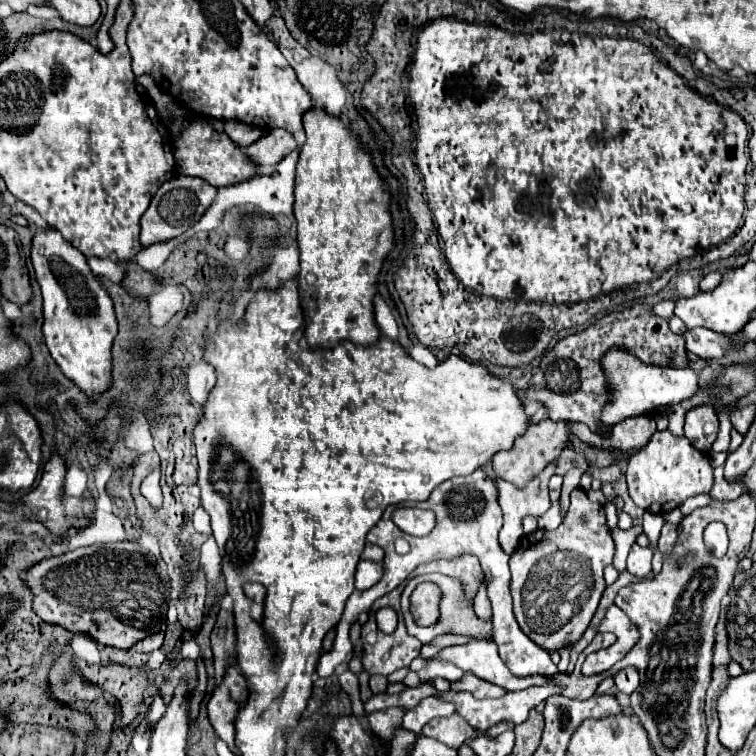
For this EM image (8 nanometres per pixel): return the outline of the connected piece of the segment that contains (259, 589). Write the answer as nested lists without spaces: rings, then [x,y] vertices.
[[[245,584],[243,586],[243,592],[245,592],[245,596],[247,598],[251,598],[255,604],[259,604],[261,608],[263,608],[263,602],[265,602],[265,586],[261,586],[261,584]]]

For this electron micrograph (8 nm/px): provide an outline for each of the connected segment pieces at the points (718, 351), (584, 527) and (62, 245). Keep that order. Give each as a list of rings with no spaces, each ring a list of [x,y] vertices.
[[[693,328],[683,334],[685,348],[703,360],[721,358],[727,350],[727,336],[709,332],[705,328]]]
[[[581,488],[571,492],[571,506],[557,530],[537,530],[523,536],[509,560],[513,614],[521,630],[543,650],[557,652],[581,640],[605,590],[603,570],[613,562],[615,542],[601,504],[589,502]]]
[[[53,228],[35,234],[31,262],[43,292],[43,336],[53,360],[89,398],[107,392],[113,384],[111,346],[117,336],[117,318],[109,294],[95,280],[85,256]]]

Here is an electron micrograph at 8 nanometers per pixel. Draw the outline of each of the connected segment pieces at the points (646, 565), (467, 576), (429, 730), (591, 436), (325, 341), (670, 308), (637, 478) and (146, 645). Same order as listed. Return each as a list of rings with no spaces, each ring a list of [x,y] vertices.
[[[633,544],[629,558],[627,558],[627,570],[639,578],[645,578],[651,574],[651,550],[639,548],[639,544]]]
[[[469,554],[457,556],[453,560],[435,560],[429,564],[421,564],[413,574],[427,574],[427,572],[439,572],[445,576],[461,578],[461,582],[465,584],[465,590],[469,592],[469,598],[475,596],[475,592],[481,584],[481,578],[483,578],[483,570],[479,566],[479,560]]]
[[[455,712],[449,718],[433,718],[429,724],[423,726],[419,736],[431,736],[441,744],[459,750],[465,738],[477,738],[479,732],[461,714]]]
[[[571,422],[569,428],[573,430],[573,434],[575,434],[579,440],[594,449],[597,448],[597,438],[603,438],[595,434],[595,432],[591,432],[589,426],[585,426],[585,424],[581,424],[581,422]]]
[[[309,110],[303,116],[307,142],[301,148],[295,178],[297,244],[301,250],[299,296],[305,308],[309,346],[329,348],[339,340],[375,344],[379,328],[373,316],[373,296],[383,258],[393,248],[389,192],[377,176],[371,156],[341,122],[327,112]]]
[[[663,300],[663,302],[659,302],[659,304],[653,306],[653,312],[655,312],[656,316],[663,319],[669,319],[674,315],[674,308],[675,302],[671,302],[671,300]]]
[[[669,430],[665,432],[655,432],[649,440],[649,444],[645,448],[641,448],[633,458],[629,458],[627,464],[627,486],[629,486],[629,496],[633,498],[633,502],[649,512],[655,514],[663,514],[663,512],[671,512],[673,508],[677,508],[683,500],[700,494],[709,493],[713,484],[713,468],[709,466],[709,458],[701,452],[697,452],[697,448],[693,448],[689,444],[689,440],[685,440],[685,436],[673,436]]]
[[[157,632],[157,634],[153,634],[153,636],[149,636],[149,638],[143,640],[141,650],[143,650],[143,652],[153,652],[153,650],[157,650],[161,644],[163,644],[163,632]]]

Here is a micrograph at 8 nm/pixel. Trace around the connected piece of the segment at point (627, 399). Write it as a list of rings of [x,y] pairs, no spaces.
[[[621,346],[609,348],[603,358],[601,358],[601,370],[605,372],[607,380],[607,394],[609,402],[605,404],[601,412],[601,430],[605,436],[609,436],[611,428],[627,418],[639,418],[647,414],[657,414],[687,396],[693,396],[699,392],[697,384],[697,374],[691,368],[667,368],[667,366],[655,366],[655,364],[645,364],[633,352],[627,352]]]

